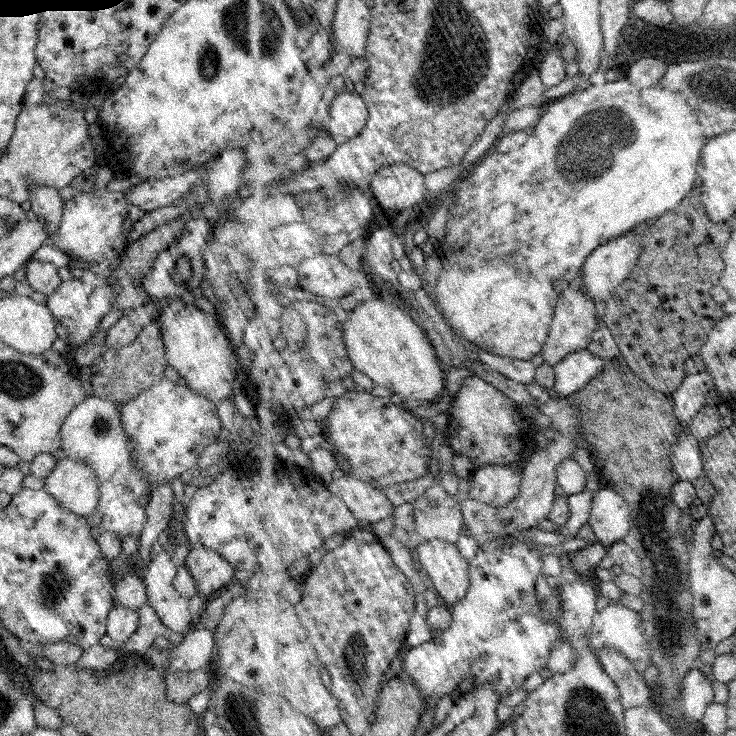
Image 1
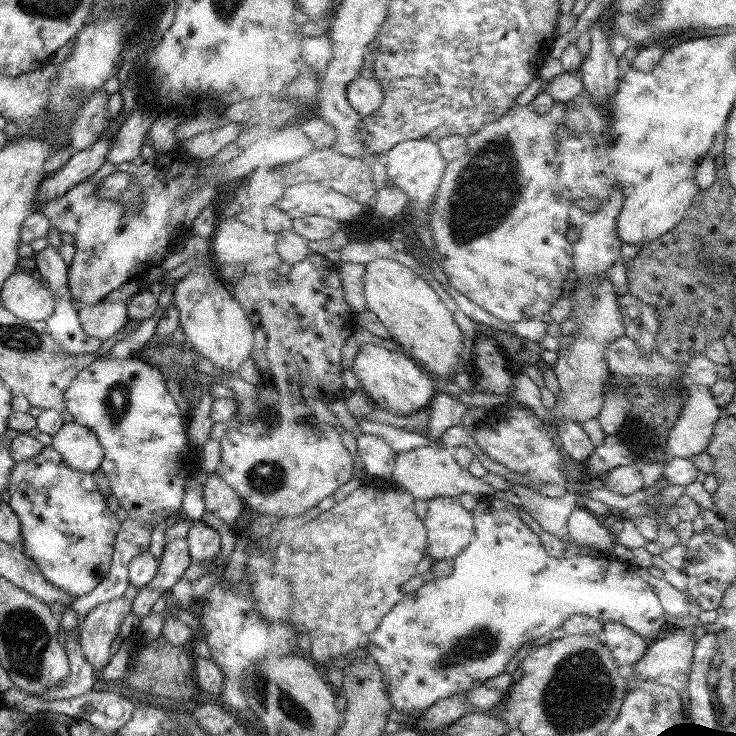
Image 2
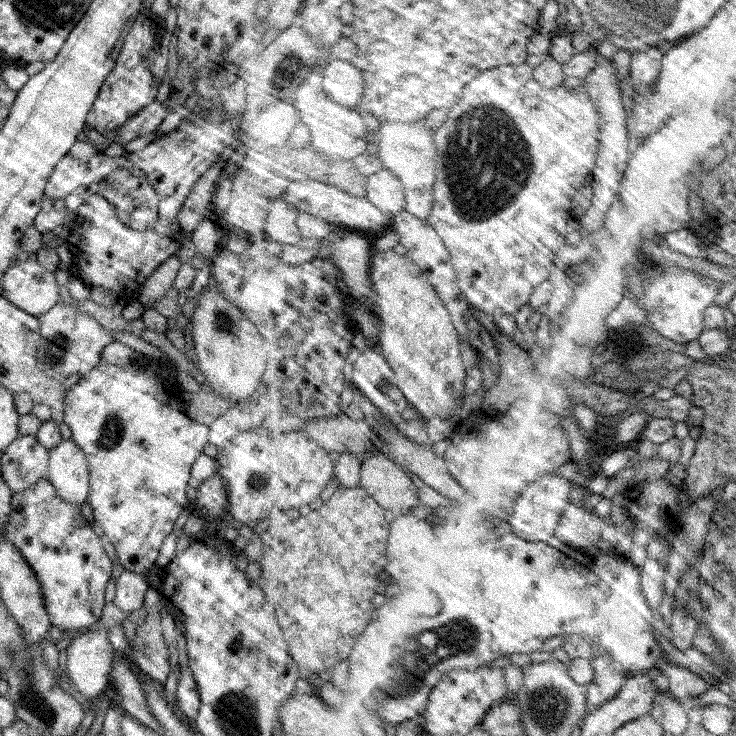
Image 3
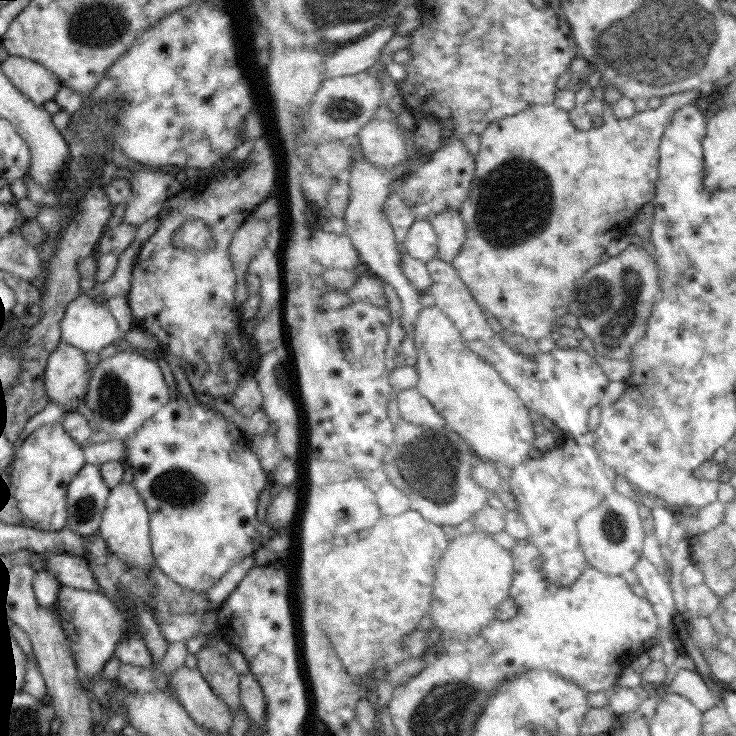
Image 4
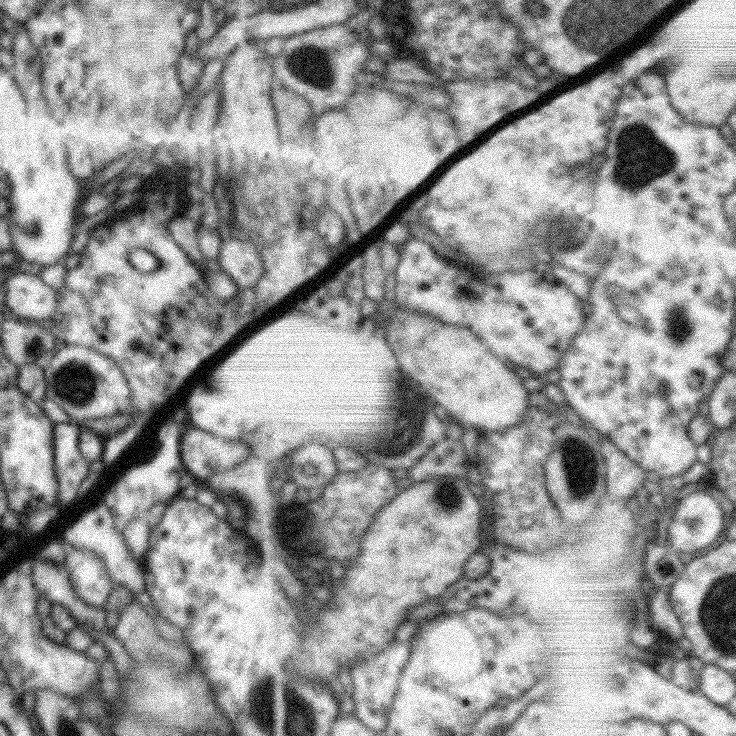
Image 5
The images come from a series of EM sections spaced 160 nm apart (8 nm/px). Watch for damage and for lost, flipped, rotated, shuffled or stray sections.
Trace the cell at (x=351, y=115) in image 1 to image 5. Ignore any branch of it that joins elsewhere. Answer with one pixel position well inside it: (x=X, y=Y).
(x=337, y=136)

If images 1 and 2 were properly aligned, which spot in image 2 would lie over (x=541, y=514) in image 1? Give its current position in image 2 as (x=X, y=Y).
(x=551, y=476)

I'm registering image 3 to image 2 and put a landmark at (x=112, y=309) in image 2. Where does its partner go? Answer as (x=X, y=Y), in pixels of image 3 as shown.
(x=117, y=302)

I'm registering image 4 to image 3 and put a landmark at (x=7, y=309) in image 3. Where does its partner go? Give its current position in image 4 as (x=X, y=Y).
(x=70, y=340)

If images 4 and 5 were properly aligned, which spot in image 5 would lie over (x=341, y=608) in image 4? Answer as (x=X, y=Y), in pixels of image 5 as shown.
(x=298, y=557)

